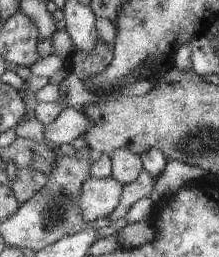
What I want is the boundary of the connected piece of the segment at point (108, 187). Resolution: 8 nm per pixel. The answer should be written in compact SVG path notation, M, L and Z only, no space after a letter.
M112 176L87 177L87 181L83 181L79 196L79 209L83 213L83 221L89 223L111 215L121 203L123 188L122 182L113 179Z

